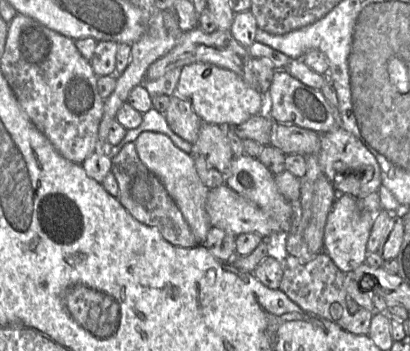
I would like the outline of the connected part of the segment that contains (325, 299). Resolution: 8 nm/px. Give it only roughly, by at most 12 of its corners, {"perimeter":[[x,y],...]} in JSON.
{"perimeter":[[324,251],[288,254],[279,289],[302,310],[368,335],[374,312],[346,305],[347,275]]}

